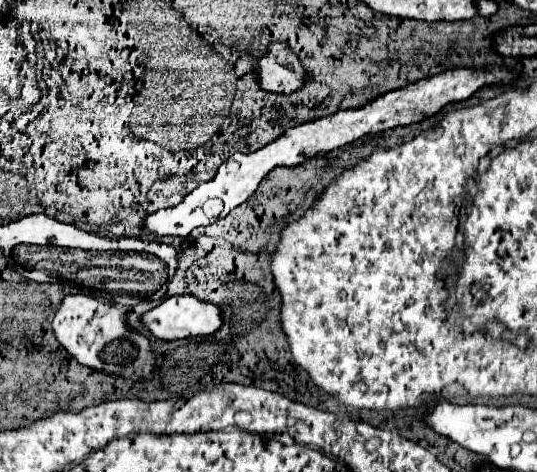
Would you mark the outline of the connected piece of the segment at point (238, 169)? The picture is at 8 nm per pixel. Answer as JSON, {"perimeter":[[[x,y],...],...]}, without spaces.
{"perimeter":[[[489,67],[485,71],[483,69],[453,69],[453,71],[433,75],[429,79],[421,79],[409,87],[389,91],[389,93],[369,101],[363,107],[339,111],[335,115],[321,117],[321,119],[291,127],[283,135],[279,135],[279,139],[271,141],[269,145],[265,145],[253,153],[233,153],[229,159],[225,159],[221,163],[221,167],[213,179],[201,183],[197,189],[187,193],[179,205],[159,209],[155,213],[145,215],[139,229],[153,233],[157,237],[163,237],[163,235],[187,237],[195,227],[211,225],[217,219],[223,219],[237,205],[245,203],[255,193],[261,179],[275,167],[299,165],[307,157],[323,155],[331,149],[339,149],[347,143],[357,141],[359,137],[363,137],[367,133],[381,133],[381,131],[397,127],[397,125],[411,125],[411,123],[423,121],[425,117],[437,113],[447,103],[455,103],[455,101],[463,101],[463,99],[471,97],[483,85],[511,83],[515,77],[517,75],[513,71],[509,71],[507,67]]]}

